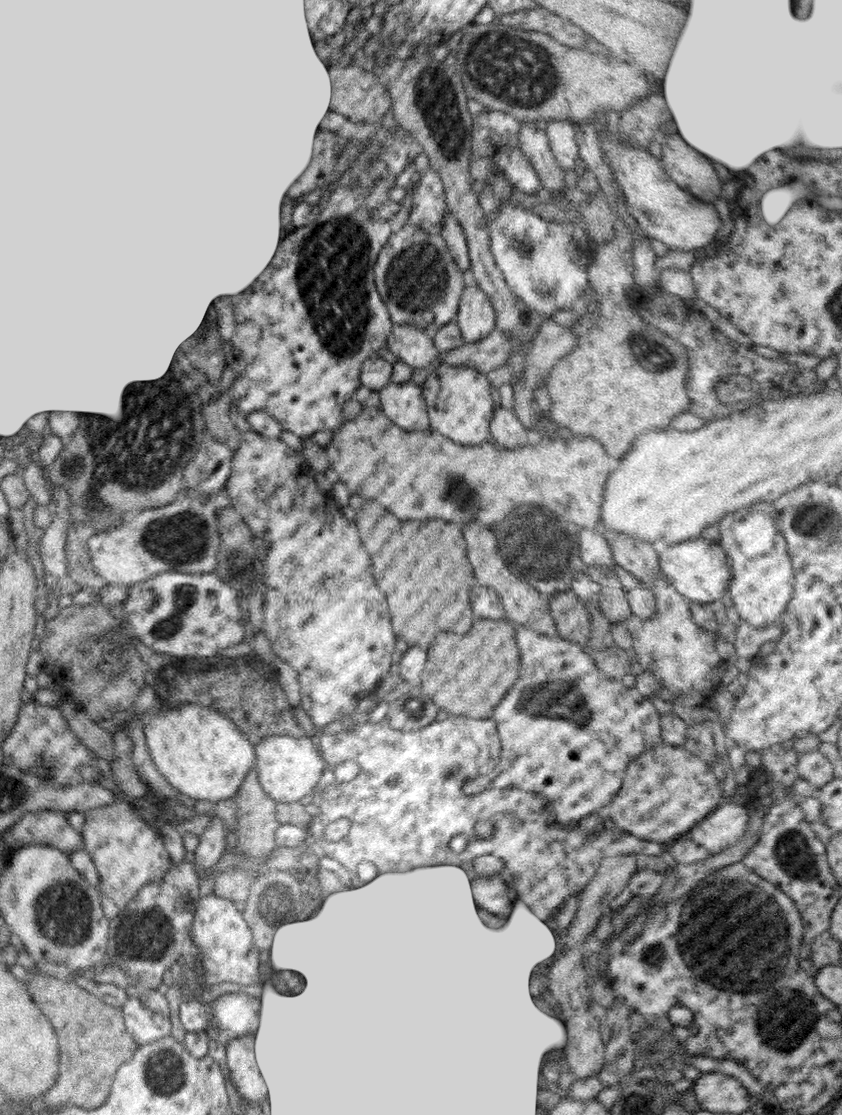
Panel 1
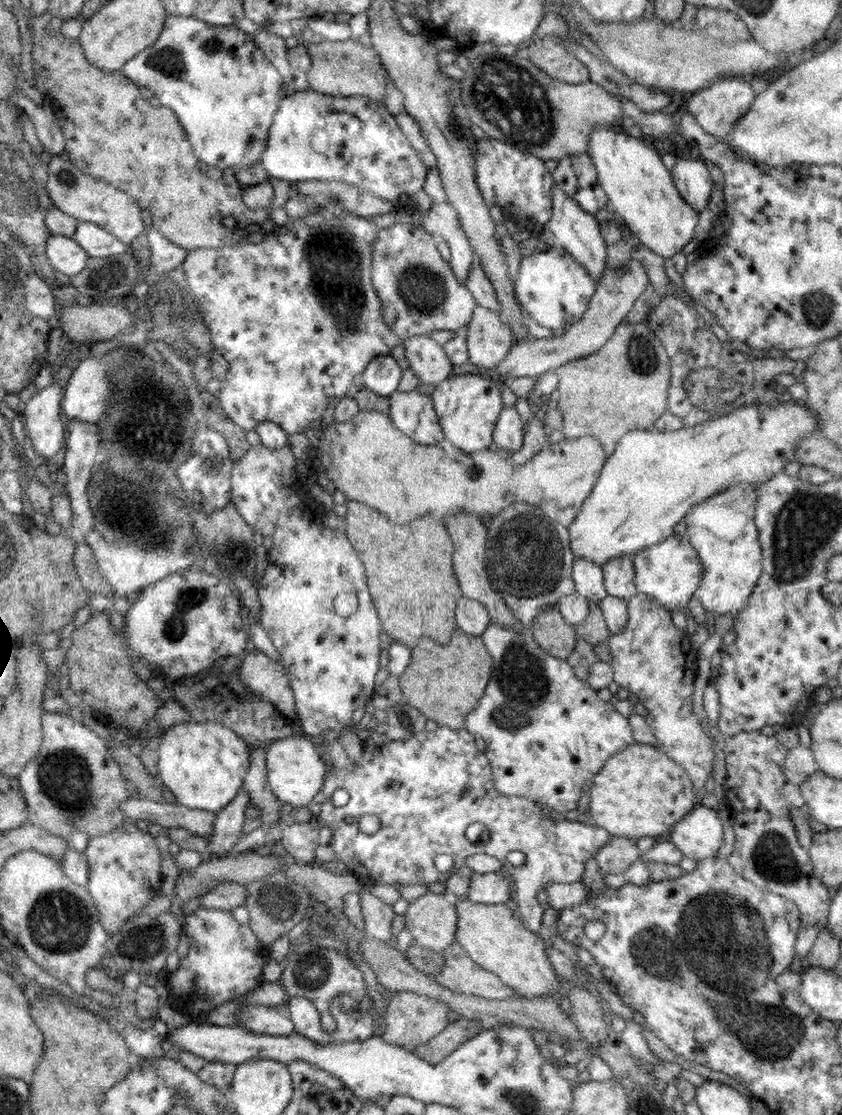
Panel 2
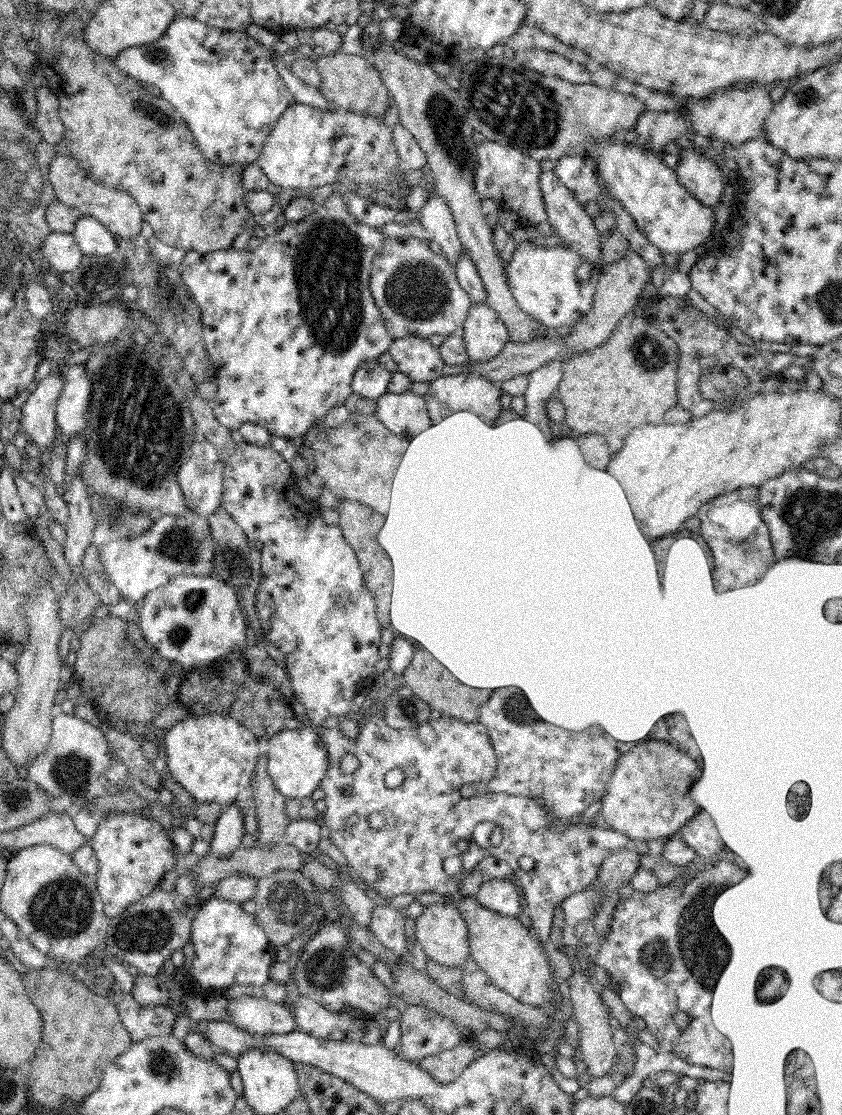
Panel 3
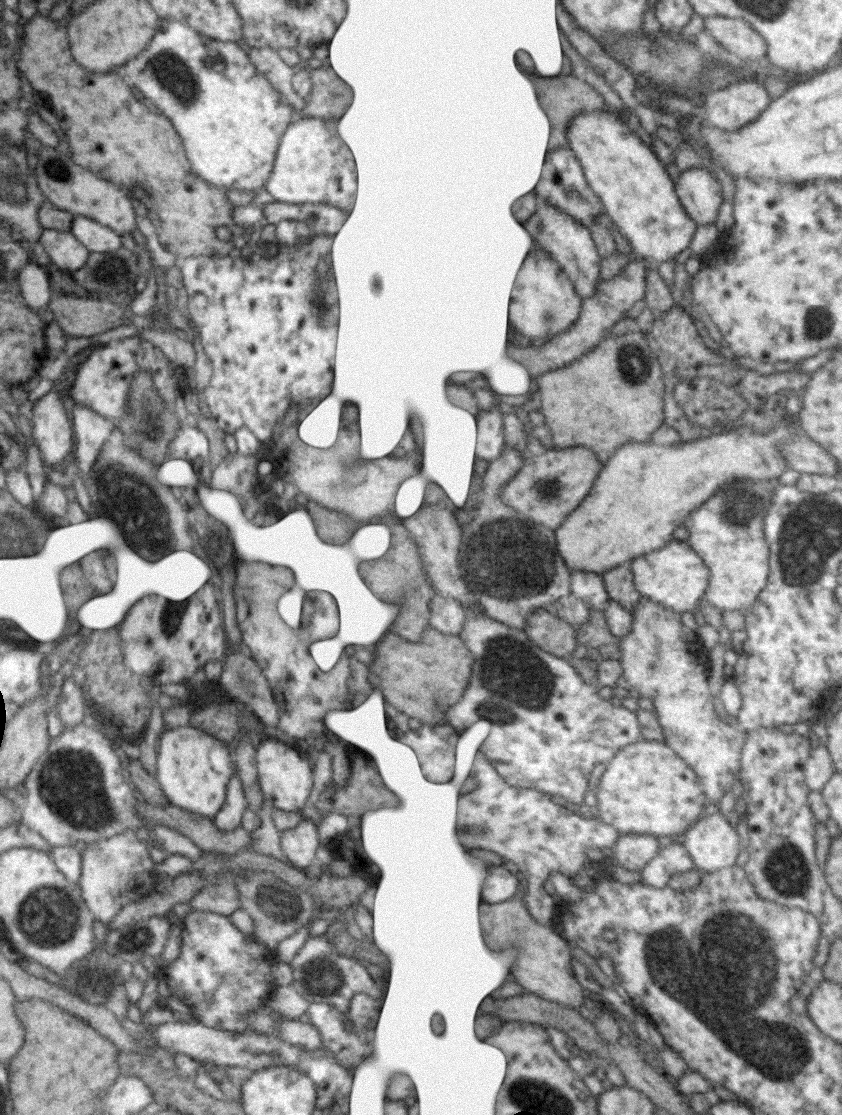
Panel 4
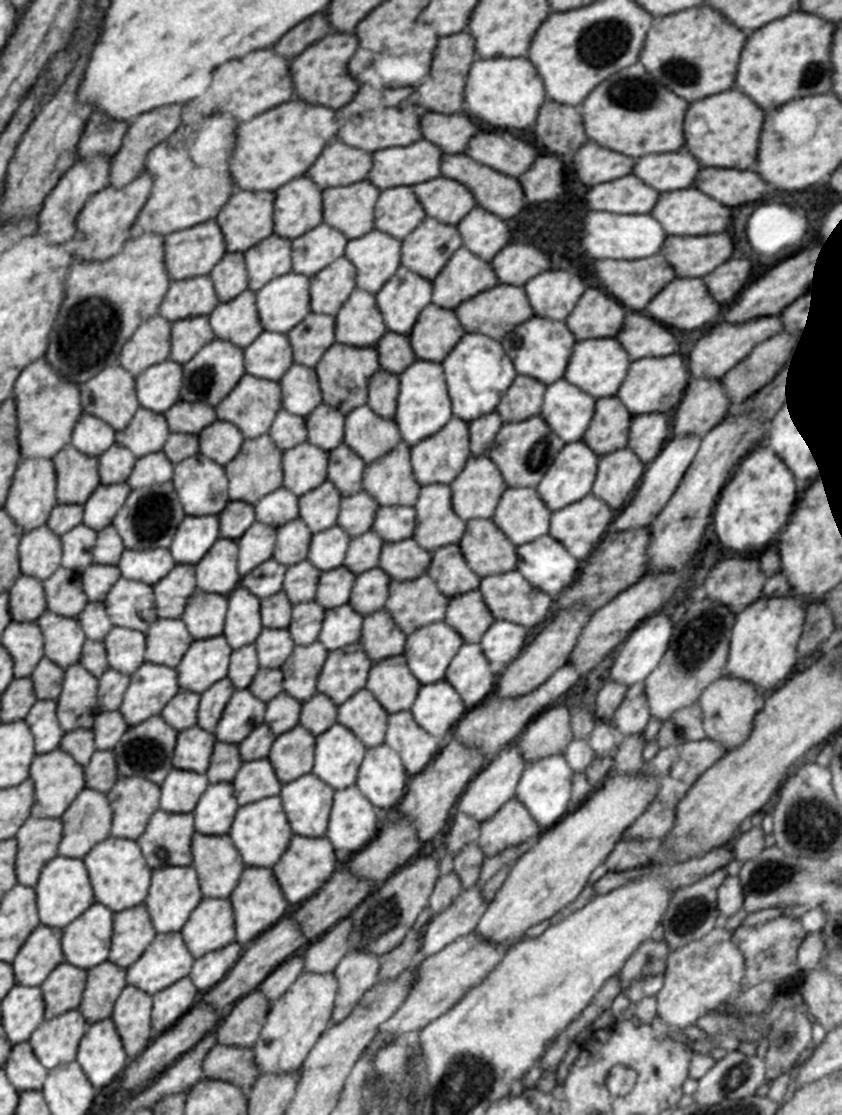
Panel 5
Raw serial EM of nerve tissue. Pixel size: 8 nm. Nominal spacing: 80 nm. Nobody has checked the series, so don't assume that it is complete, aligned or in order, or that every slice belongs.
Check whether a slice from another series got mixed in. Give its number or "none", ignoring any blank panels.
5

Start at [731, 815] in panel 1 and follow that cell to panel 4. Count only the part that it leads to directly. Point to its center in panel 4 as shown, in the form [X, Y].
[713, 843]

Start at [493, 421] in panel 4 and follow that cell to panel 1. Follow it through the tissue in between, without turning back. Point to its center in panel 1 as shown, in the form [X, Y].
[506, 429]

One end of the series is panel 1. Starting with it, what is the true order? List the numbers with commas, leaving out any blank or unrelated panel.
1, 3, 2, 4

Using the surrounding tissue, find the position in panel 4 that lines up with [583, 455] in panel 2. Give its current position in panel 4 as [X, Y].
[574, 465]

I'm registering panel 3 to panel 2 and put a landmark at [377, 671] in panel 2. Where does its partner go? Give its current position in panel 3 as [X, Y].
[375, 662]

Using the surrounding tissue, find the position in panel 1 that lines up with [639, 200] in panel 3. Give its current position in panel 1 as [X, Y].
[629, 181]

